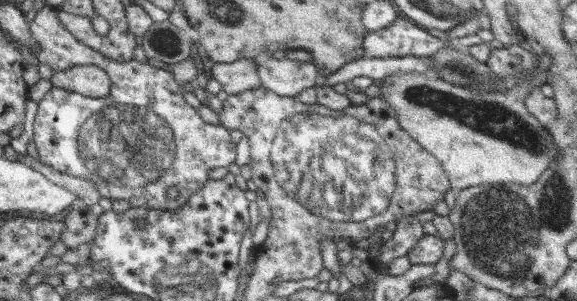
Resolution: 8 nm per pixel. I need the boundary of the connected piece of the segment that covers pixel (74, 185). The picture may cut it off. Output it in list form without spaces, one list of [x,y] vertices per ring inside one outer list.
[[[27,154],[25,156],[17,155],[17,161],[43,175],[52,185],[73,193],[79,201],[83,202],[83,206],[89,207],[97,204],[98,199],[100,199],[92,182],[58,173],[55,169],[42,165],[39,161],[28,157]]]

